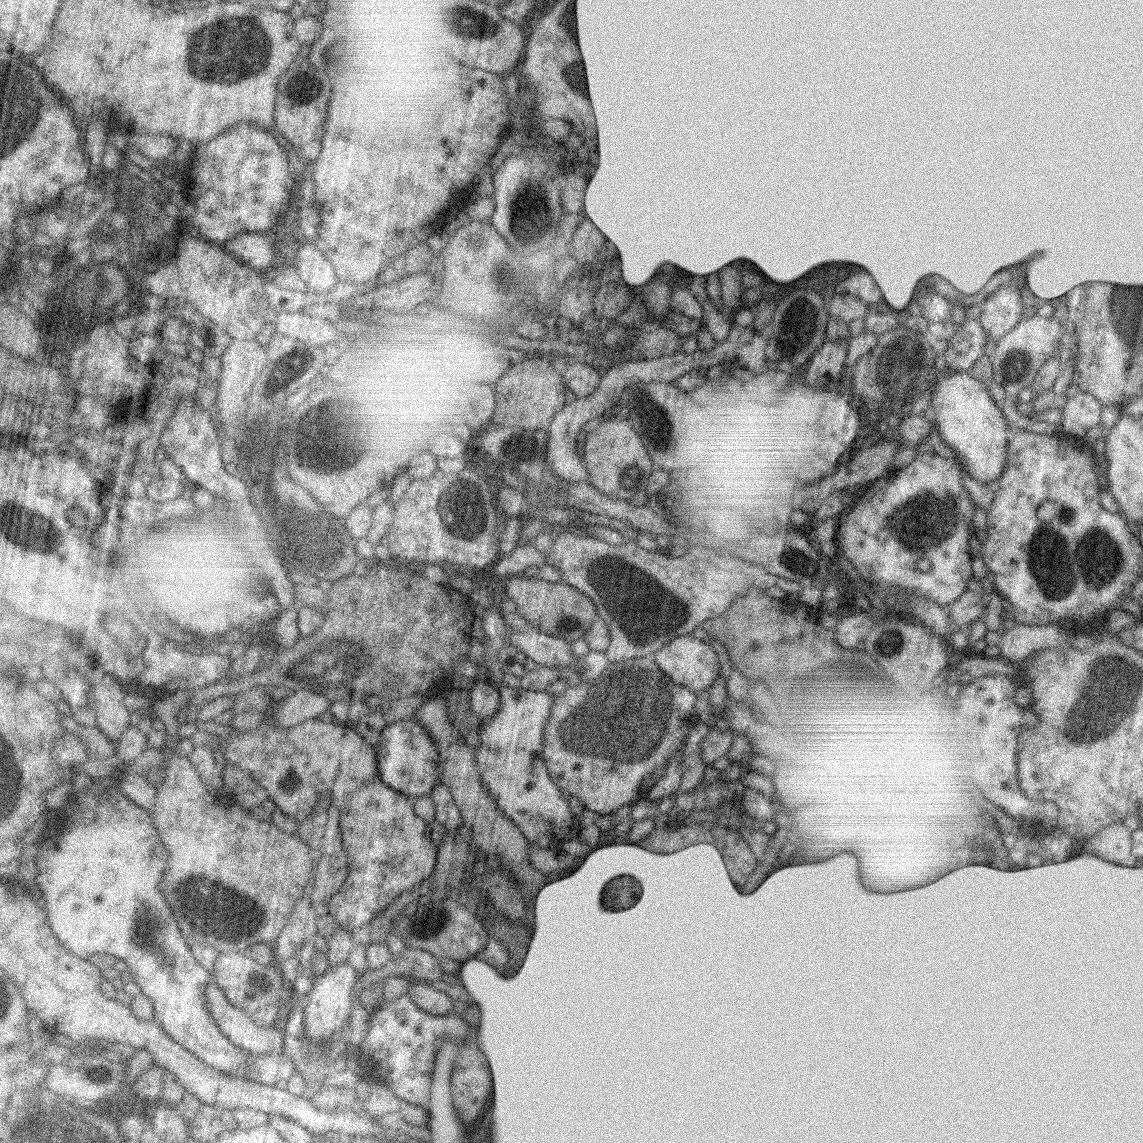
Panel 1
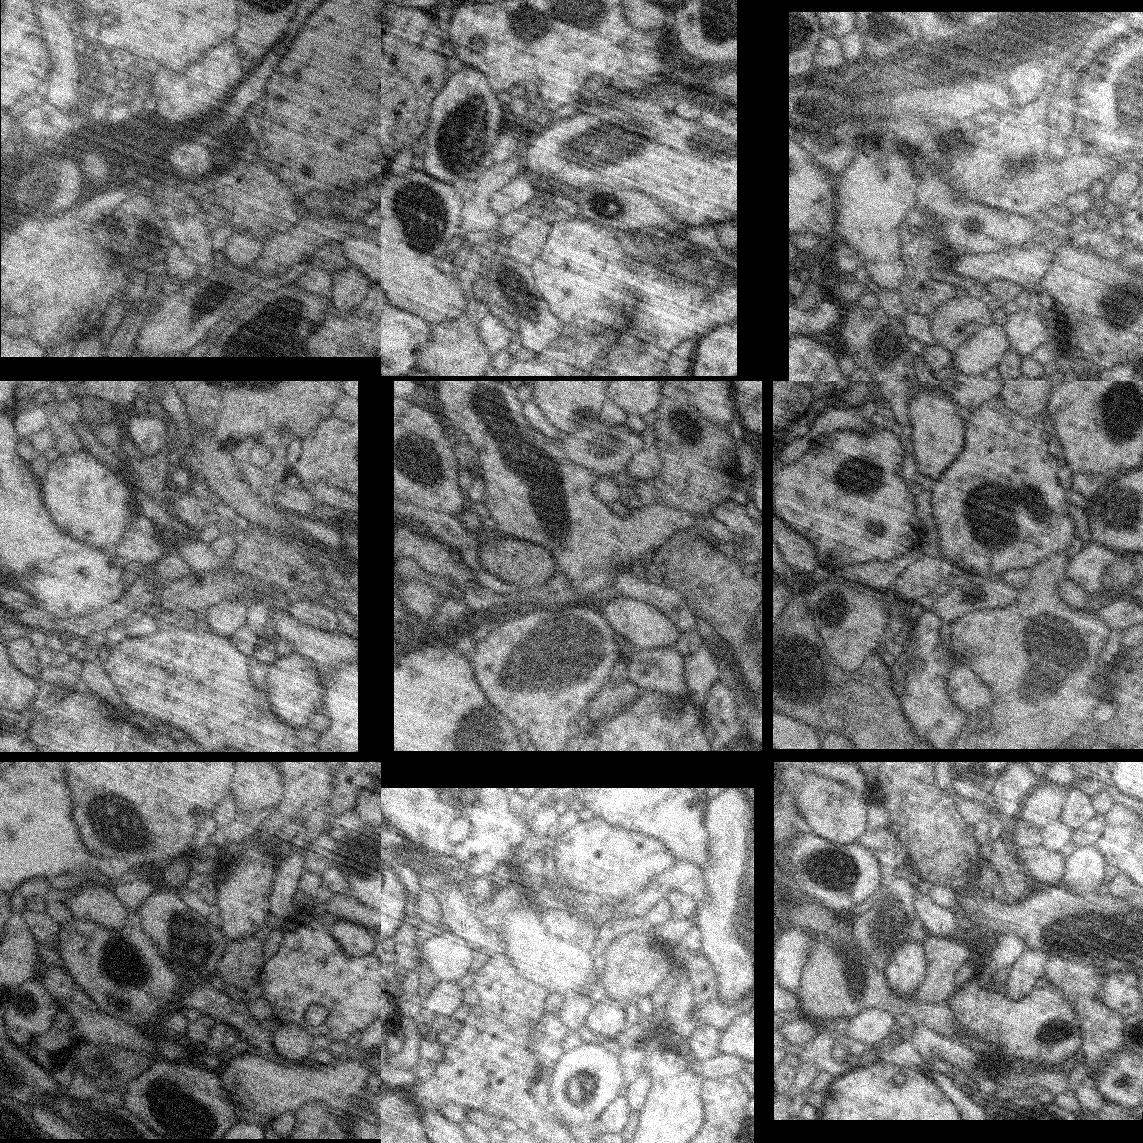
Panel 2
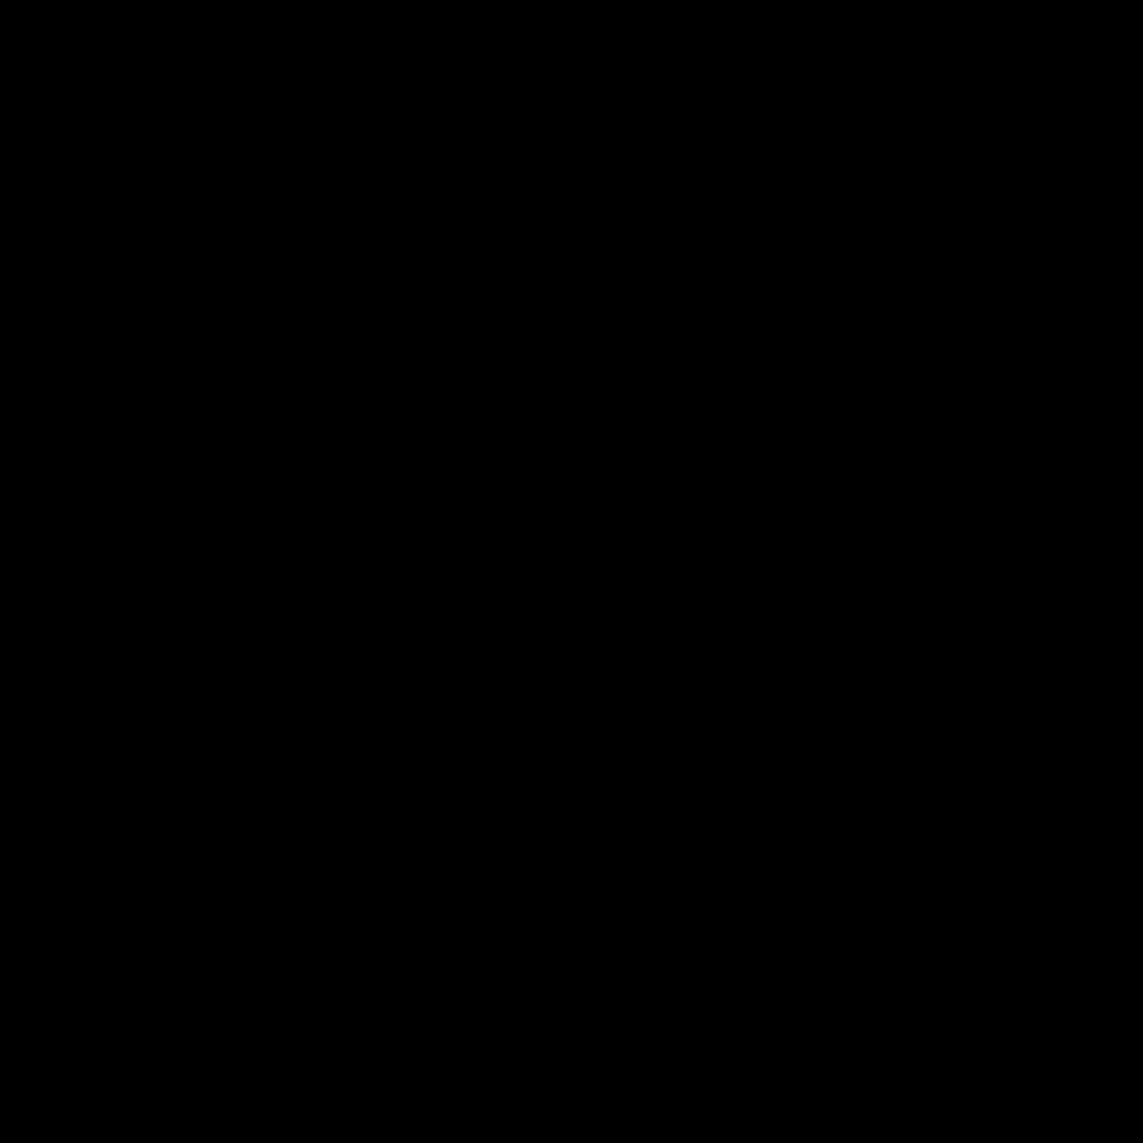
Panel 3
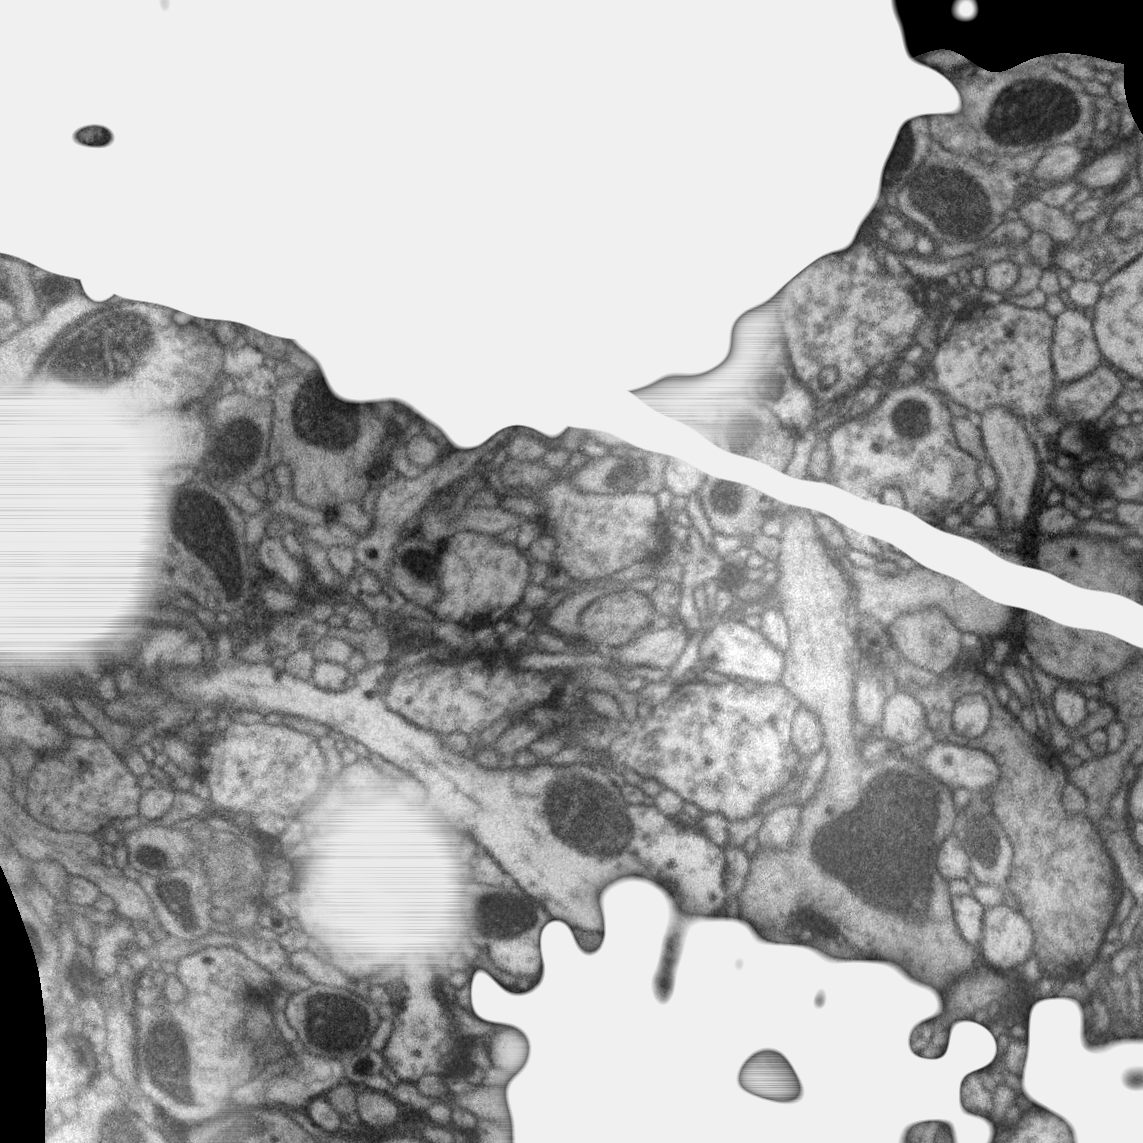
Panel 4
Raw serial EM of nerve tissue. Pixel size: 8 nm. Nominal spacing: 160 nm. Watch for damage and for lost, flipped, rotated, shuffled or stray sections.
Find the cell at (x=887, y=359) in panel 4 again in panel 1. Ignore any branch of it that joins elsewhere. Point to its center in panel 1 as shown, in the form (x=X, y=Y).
(x=815, y=427)

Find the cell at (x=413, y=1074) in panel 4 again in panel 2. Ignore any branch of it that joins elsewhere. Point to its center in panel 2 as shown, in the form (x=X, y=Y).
(x=311, y=968)

